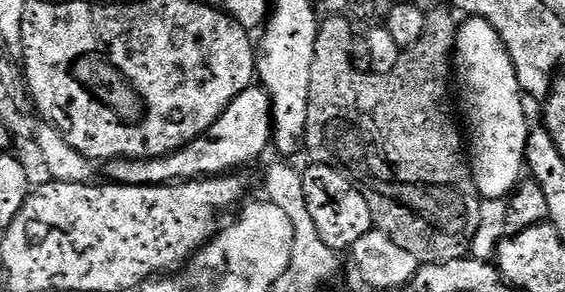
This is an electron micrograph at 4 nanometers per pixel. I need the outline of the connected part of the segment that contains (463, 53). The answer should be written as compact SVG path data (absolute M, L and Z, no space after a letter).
M480 16L464 21L458 25L453 53L457 108L463 111L462 123L469 137L469 163L479 195L484 201L502 201L515 191L515 185L521 180L519 171L522 173L525 168L529 131L527 112L523 109L525 93L517 82L517 70L497 30Z

